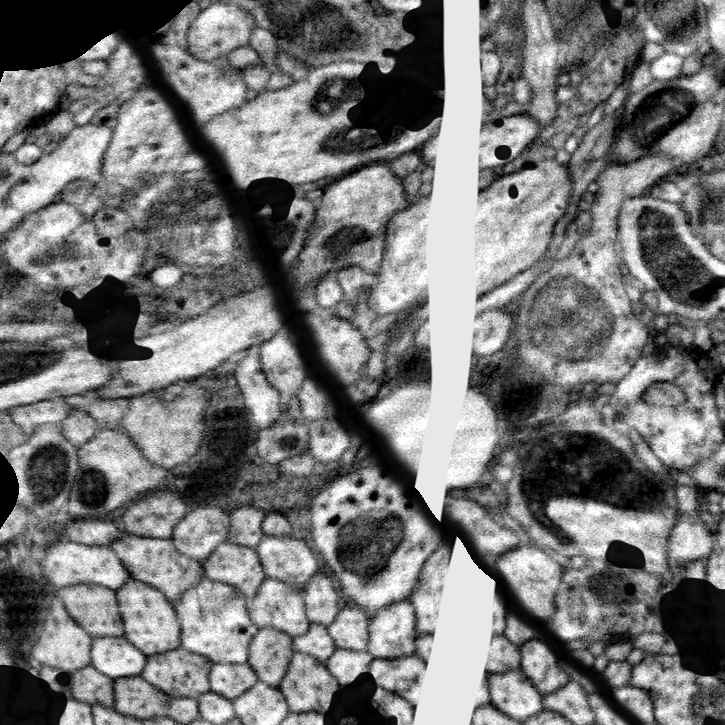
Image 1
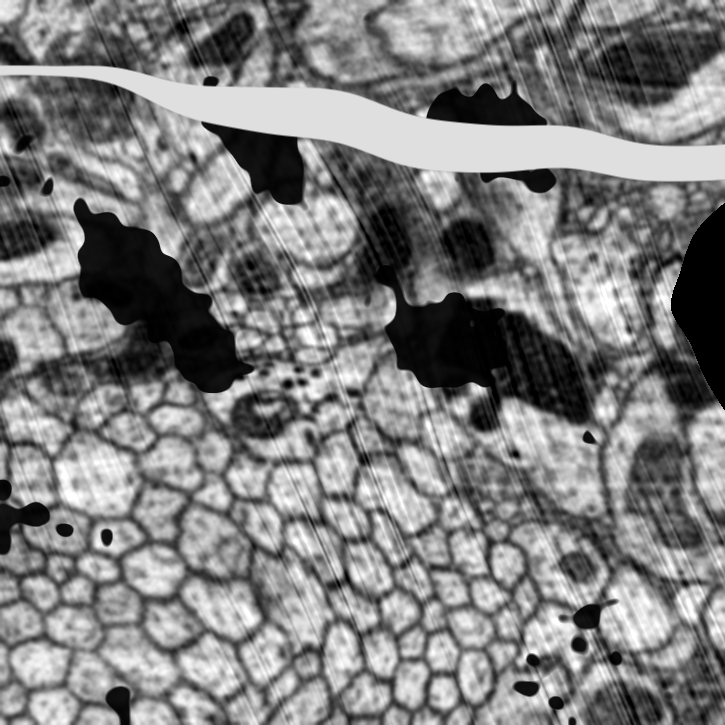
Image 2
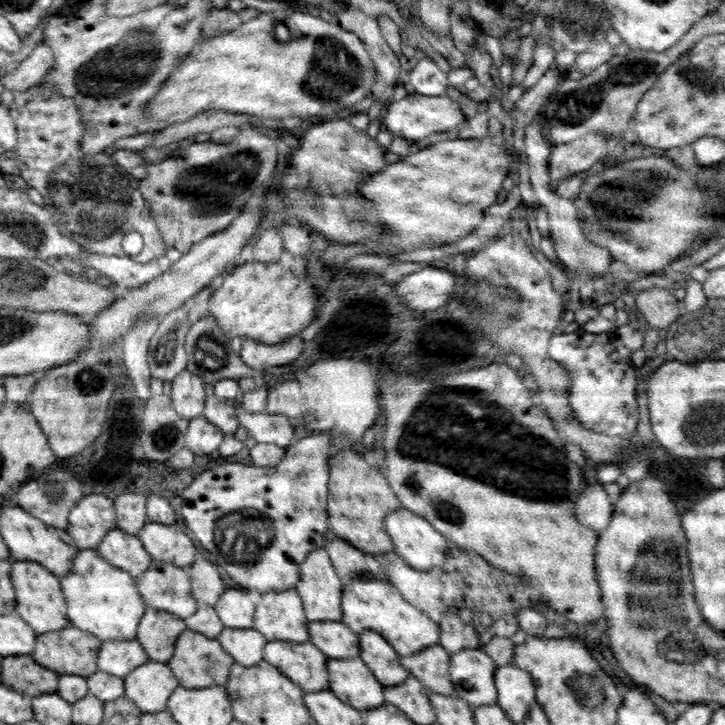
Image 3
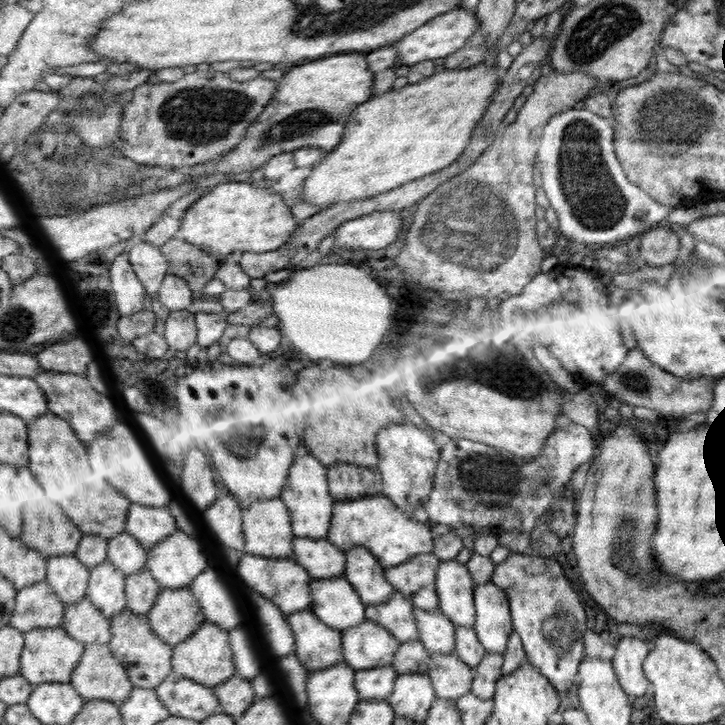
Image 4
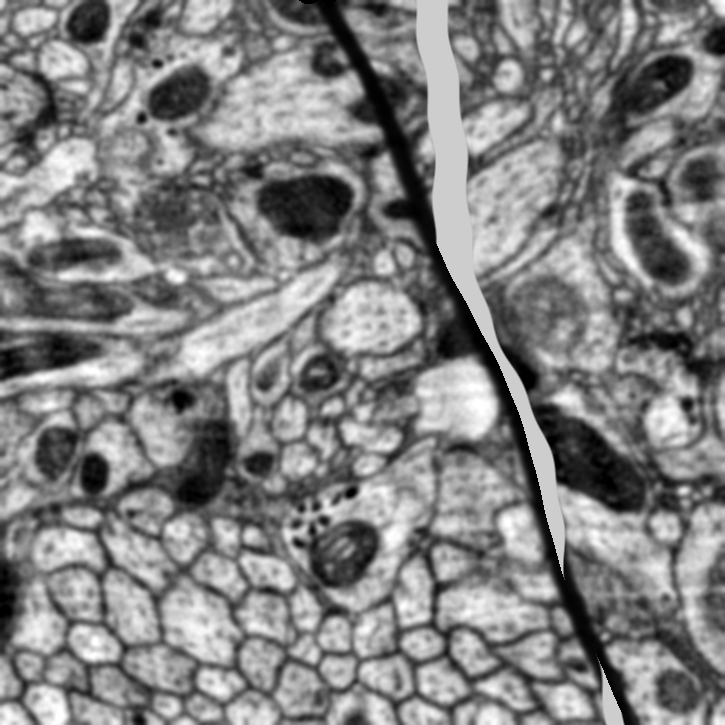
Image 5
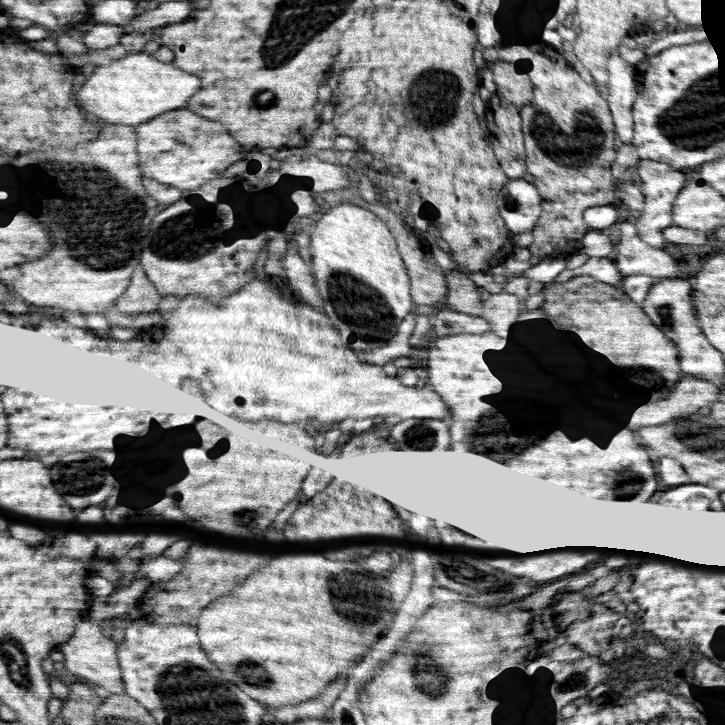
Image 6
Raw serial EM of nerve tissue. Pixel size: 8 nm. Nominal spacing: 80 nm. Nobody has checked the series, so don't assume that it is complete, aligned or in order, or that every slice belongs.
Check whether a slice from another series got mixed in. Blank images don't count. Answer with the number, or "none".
6

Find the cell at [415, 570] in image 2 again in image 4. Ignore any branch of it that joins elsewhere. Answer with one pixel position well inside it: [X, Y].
[396, 616]

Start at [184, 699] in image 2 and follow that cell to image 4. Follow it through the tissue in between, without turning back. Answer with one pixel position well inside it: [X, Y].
[190, 700]

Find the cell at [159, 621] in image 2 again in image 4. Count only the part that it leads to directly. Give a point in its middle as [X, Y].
[176, 615]

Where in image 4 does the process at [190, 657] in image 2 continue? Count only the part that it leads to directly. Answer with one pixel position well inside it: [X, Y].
[205, 656]

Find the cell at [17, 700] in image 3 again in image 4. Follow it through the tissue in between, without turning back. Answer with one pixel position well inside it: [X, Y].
[24, 568]

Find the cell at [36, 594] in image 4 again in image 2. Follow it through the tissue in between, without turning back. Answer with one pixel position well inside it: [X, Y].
[19, 622]

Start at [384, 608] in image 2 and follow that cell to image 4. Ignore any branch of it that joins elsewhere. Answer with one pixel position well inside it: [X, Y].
[369, 646]

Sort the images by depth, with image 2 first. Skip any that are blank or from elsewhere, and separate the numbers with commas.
2, 3, 5, 1, 4

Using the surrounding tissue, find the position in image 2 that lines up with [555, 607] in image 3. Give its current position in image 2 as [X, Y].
[555, 499]

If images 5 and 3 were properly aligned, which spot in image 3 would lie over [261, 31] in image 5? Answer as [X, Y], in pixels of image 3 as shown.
[220, 4]

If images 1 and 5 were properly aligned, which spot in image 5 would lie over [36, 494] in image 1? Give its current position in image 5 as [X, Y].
[40, 480]

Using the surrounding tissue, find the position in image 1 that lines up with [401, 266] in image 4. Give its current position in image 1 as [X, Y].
[507, 371]

